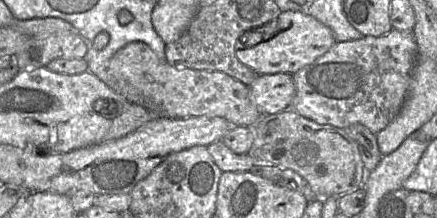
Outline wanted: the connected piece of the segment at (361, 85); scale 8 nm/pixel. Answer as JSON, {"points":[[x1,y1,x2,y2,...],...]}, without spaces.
{"points":[[392,29,379,37,337,41,313,63,292,74,295,97,291,108,321,125,347,128,359,123,377,134,401,111,417,58,418,47,412,32]]}

